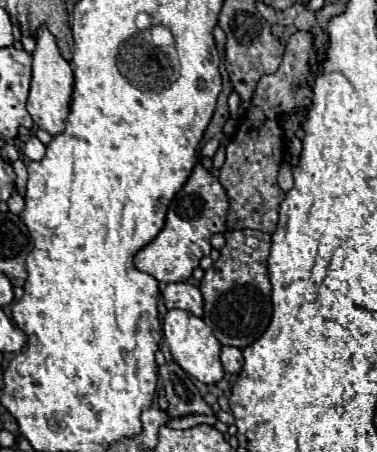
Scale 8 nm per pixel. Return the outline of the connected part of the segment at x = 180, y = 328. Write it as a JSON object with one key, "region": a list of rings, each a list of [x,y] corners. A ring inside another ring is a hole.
{"region":[[[169,310],[165,320],[163,320],[163,332],[165,332],[165,340],[169,342],[171,348],[171,356],[173,360],[193,378],[197,378],[203,384],[215,384],[223,378],[223,366],[219,360],[221,354],[221,344],[219,340],[211,334],[211,328],[197,318],[195,314],[187,314],[185,310]]]}

